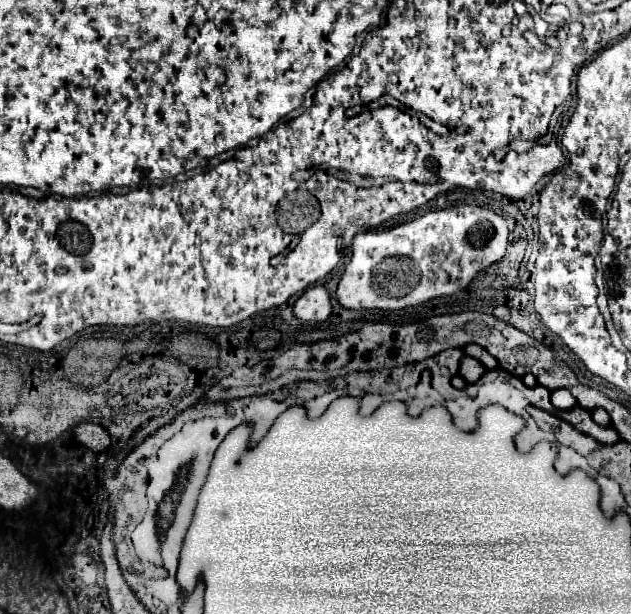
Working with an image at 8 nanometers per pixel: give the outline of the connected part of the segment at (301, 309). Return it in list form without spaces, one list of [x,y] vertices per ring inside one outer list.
[[[322,285],[308,287],[294,303],[294,315],[300,321],[326,321],[332,313],[330,295]]]

